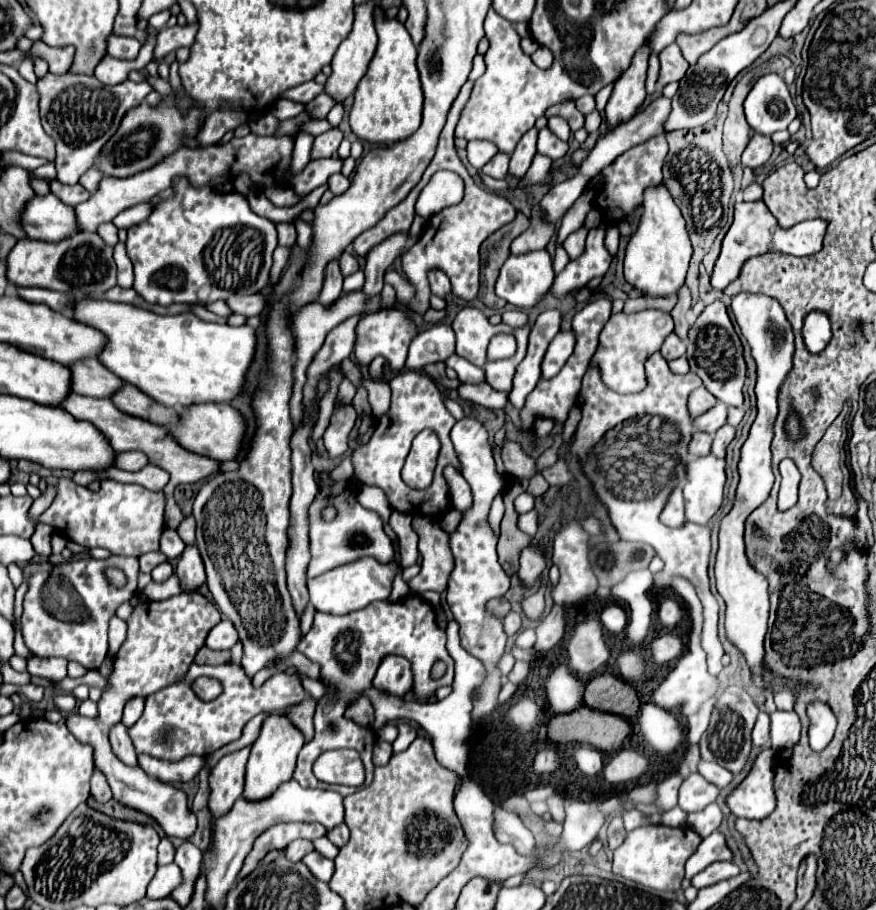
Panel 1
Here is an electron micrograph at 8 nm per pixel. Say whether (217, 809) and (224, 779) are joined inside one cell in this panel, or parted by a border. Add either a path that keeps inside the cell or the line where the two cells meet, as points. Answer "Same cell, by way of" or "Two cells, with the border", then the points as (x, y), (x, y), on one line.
Same cell, by way of (218, 794)

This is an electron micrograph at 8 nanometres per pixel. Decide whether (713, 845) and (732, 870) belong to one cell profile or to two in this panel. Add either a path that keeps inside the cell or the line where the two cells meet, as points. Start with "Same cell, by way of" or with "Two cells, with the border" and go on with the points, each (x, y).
Two cells, with the border (691, 880), (695, 875), (697, 875), (697, 873), (704, 871), (707, 867), (709, 867), (709, 865), (712, 865), (717, 861), (733, 862)

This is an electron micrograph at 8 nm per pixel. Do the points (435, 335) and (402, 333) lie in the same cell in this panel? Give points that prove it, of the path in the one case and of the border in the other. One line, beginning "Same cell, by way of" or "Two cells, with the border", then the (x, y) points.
Two cells, with the border (404, 370), (407, 362), (410, 344), (413, 342), (413, 339), (418, 335), (418, 332)

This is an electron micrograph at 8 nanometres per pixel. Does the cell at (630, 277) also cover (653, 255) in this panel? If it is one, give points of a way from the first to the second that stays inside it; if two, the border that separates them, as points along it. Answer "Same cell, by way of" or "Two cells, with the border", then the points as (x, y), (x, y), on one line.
Same cell, by way of (644, 266)

